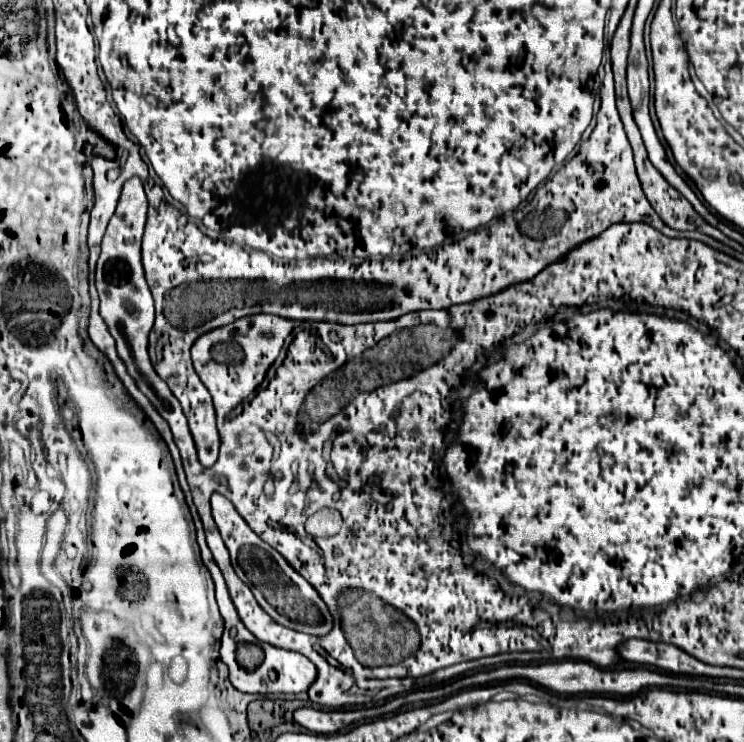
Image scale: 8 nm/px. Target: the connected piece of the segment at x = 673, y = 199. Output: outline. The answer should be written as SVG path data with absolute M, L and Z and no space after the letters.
M621 116L621 120L623 120L623 124L625 124L625 132L627 132L627 128L629 128L627 138L629 138L631 146L633 146L635 166L637 166L637 176L639 176L639 180L641 180L643 192L645 192L647 200L651 202L653 210L659 214L659 218L661 218L669 228L673 228L673 230L699 230L699 232L709 234L709 236L713 236L713 238L719 238L721 242L727 244L727 238L725 238L723 234L719 234L715 228L709 228L709 224L705 224L705 220L701 220L701 216L697 216L697 212L693 212L693 206L691 206L683 196L677 196L677 190L675 190L673 186L669 186L667 180L665 180L665 178L653 168L653 164L651 164L649 158L647 158L647 150L645 150L645 146L643 146L641 134L639 134L637 124L633 122L633 118L629 118L629 116Z

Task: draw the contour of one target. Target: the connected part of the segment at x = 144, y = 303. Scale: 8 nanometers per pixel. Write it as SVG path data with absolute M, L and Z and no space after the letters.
M131 178L123 184L121 198L117 204L117 210L107 226L105 238L101 242L101 256L97 262L97 292L101 300L101 316L105 324L109 326L111 336L117 342L117 352L127 364L129 374L135 378L137 386L141 392L155 404L159 414L169 422L175 444L179 446L179 452L183 454L183 466L185 468L201 468L195 452L195 444L187 426L187 420L183 416L181 404L169 390L169 386L157 376L149 362L147 354L147 336L153 326L155 310L153 310L153 298L149 292L149 286L143 276L143 266L141 266L141 236L143 236L143 226L147 218L147 198L143 192L143 184L139 178Z

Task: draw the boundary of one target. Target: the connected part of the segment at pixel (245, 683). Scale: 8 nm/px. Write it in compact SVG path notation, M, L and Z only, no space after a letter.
M261 644L263 652L265 652L265 660L259 668L255 670L245 670L237 664L237 660L231 660L225 656L225 662L229 664L229 676L231 682L237 690L241 692L251 692L251 694L275 694L275 692L287 692L287 694L297 694L297 692L307 692L313 684L313 680L317 680L317 668L313 662L309 662L305 656L299 656L295 652L287 652L287 650L277 650L269 644Z

